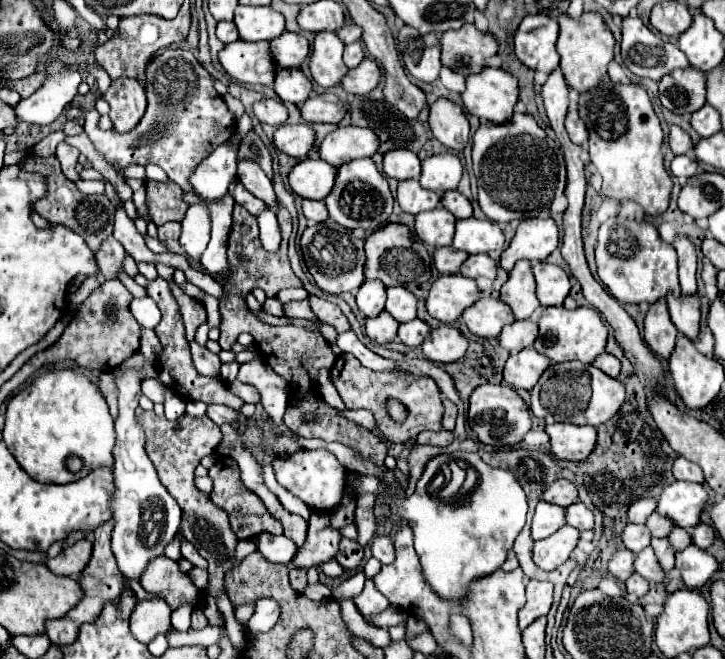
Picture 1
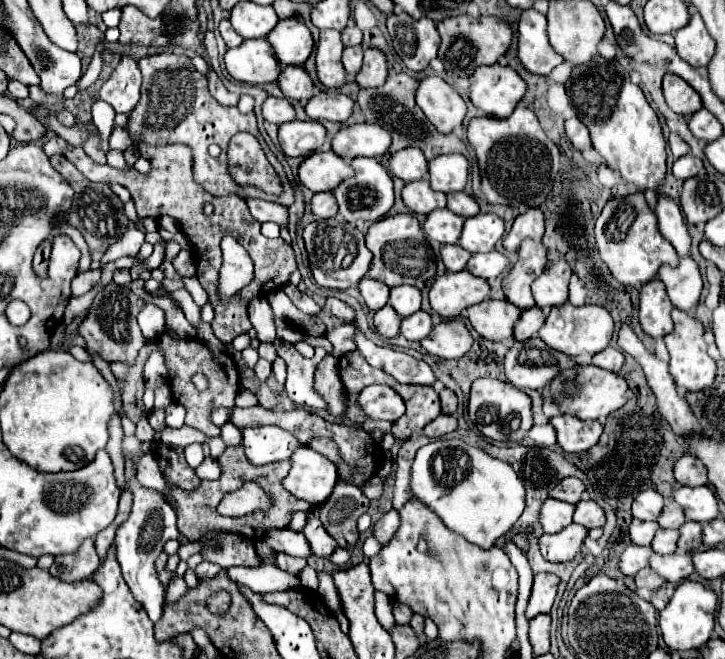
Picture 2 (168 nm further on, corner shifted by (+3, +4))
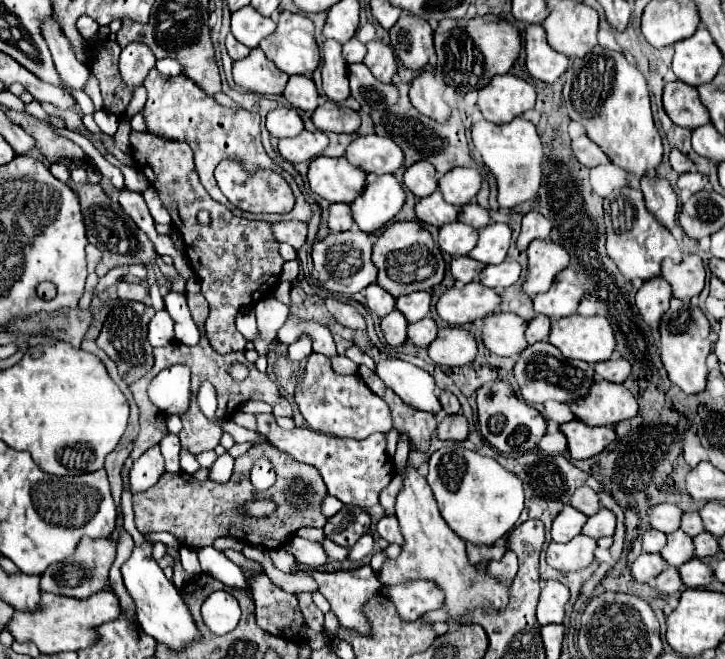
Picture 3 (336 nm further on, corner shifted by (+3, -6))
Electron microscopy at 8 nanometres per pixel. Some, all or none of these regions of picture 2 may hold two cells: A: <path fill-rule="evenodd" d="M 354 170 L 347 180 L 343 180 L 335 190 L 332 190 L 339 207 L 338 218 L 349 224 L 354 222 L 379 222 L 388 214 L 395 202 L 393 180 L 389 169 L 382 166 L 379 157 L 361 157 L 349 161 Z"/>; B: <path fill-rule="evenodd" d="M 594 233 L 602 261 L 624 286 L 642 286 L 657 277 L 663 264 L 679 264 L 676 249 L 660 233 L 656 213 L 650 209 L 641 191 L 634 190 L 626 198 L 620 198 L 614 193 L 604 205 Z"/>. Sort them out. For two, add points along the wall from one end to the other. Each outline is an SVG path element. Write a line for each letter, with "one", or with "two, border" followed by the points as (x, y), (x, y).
A: one
B: one

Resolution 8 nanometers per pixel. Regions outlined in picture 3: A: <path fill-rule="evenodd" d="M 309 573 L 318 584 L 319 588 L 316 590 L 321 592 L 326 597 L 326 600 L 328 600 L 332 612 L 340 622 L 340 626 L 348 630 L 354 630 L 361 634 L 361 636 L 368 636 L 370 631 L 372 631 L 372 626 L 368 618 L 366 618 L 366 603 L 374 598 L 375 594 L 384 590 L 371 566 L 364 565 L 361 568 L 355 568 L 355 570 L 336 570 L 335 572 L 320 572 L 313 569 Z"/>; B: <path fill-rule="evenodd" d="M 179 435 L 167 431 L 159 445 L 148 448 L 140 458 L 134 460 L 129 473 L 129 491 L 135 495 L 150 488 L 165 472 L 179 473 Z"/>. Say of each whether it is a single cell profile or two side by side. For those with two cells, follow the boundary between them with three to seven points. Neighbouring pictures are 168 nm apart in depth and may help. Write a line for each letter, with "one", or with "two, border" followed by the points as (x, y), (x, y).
A: one
B: two, border (159, 444), (163, 458), (165, 471)

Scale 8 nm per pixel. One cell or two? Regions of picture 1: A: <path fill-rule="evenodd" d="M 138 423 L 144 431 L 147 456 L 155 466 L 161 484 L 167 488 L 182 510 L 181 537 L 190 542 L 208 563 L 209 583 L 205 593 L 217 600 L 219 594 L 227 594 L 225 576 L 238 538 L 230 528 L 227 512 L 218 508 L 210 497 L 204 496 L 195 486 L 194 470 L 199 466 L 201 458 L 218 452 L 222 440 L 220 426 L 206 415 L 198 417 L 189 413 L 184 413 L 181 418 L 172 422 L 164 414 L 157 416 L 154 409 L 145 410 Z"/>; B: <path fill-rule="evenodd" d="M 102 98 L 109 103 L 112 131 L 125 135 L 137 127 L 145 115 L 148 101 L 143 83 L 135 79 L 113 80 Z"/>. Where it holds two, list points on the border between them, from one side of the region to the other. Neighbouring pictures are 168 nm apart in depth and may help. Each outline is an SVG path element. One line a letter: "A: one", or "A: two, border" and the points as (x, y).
A: one
B: one

